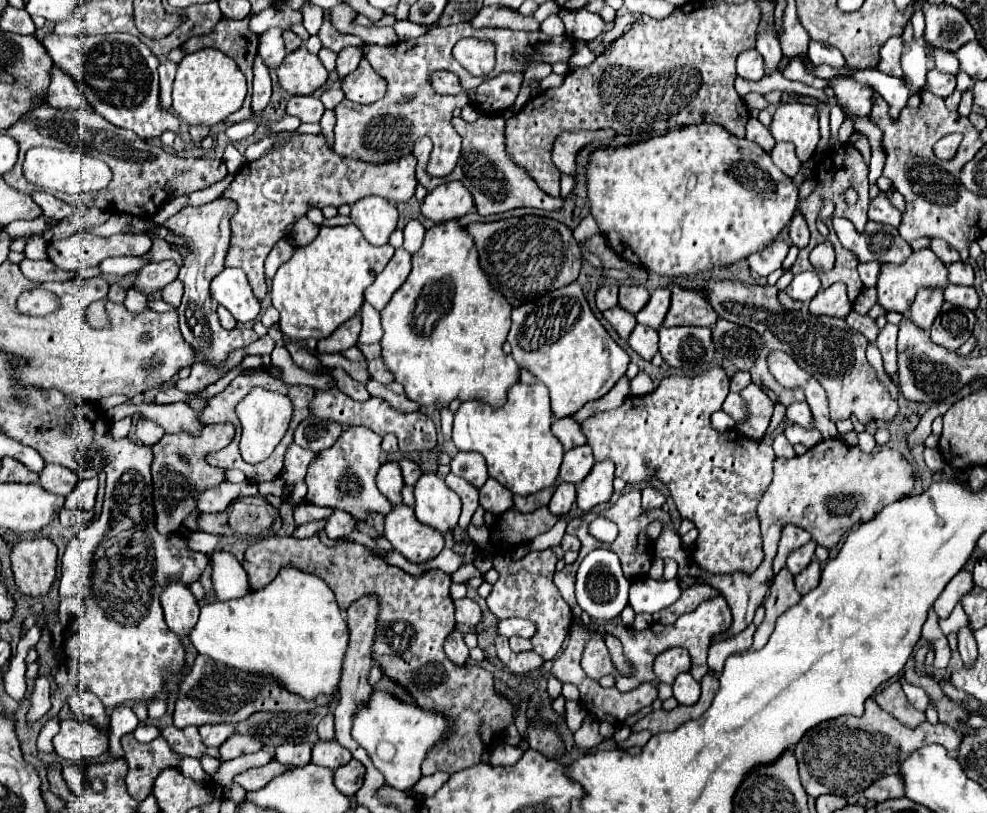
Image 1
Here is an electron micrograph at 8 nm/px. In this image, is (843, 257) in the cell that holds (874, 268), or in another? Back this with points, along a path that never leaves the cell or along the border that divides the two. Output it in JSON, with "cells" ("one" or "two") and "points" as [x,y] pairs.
{"cells":"two","points":[[859,262],[857,270],[860,279],[862,280],[863,288]]}

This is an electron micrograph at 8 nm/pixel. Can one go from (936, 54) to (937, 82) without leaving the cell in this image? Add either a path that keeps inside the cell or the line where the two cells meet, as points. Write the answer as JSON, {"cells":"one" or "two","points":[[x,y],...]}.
{"cells":"two","points":[[931,66],[933,68],[938,69],[938,71],[941,71],[942,73],[949,73],[956,76]]}

